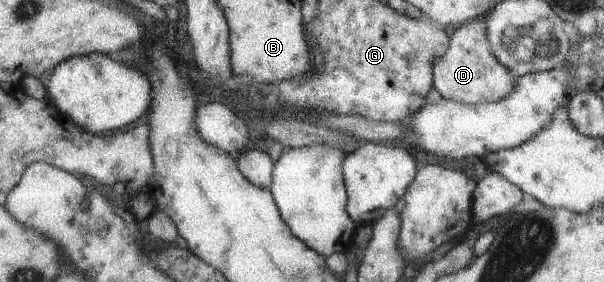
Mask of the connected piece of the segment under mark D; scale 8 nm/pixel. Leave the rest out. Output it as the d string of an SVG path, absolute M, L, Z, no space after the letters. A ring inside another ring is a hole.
M484 20L467 21L457 26L448 38L447 50L432 64L432 87L441 99L472 105L505 98L513 86L508 70L489 52Z

